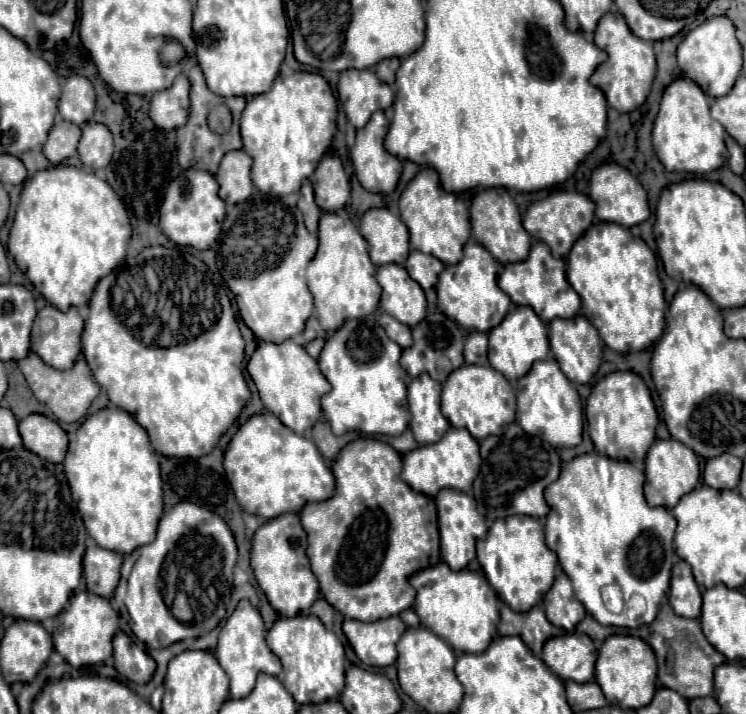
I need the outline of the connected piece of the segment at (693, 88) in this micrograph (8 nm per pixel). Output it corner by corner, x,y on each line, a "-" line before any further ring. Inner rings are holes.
679,77
665,89
653,125
653,147
667,171
703,175
719,169
727,161
725,129
711,117
705,93
691,79

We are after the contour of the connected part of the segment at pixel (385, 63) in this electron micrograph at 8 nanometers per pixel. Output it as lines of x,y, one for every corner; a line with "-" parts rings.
389,57
389,59
383,59
381,63
377,63
377,67
373,67
373,71
375,71
375,75
377,75
383,83
393,85
393,83
395,83
397,67
399,67
399,59
397,59
397,57

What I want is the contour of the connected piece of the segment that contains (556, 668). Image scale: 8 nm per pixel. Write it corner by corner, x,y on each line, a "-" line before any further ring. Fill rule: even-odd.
565,633
545,643
541,659
559,679
587,683
593,681
597,649
587,635

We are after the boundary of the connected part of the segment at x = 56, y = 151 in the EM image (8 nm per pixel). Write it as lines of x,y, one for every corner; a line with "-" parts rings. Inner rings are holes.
59,121
53,125
53,129
49,133
43,153
53,165
57,165
77,153
79,139
81,139
81,127
77,127
75,123
69,123
69,121

